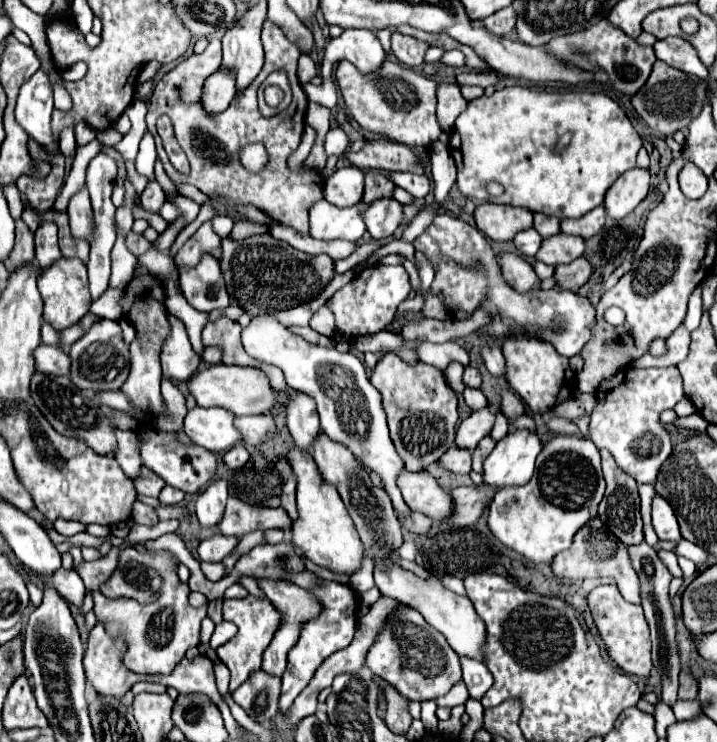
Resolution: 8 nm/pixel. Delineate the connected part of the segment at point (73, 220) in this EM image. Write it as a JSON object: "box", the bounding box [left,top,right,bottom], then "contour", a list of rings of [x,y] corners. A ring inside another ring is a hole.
{"box":[68,186,92,240],"contour":[[[82,186],[68,202],[68,216],[70,216],[70,228],[74,238],[86,238],[90,240],[90,228],[92,228],[92,206],[86,186]]]}

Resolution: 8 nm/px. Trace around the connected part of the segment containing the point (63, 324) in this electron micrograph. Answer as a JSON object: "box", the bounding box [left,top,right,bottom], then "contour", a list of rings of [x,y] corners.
{"box":[38,258,90,330],"contour":[[[60,258],[52,266],[40,270],[38,290],[44,300],[44,320],[54,328],[62,330],[76,324],[90,308],[90,292],[88,292],[88,276],[86,264],[80,258]]]}

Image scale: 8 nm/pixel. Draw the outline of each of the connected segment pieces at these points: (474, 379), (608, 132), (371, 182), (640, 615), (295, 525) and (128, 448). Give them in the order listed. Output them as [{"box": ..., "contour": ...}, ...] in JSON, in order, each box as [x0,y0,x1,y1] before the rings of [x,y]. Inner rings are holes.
[{"box":[464,366,482,388],"contour":[[[468,366],[468,368],[464,370],[464,384],[466,384],[466,386],[470,386],[470,388],[480,388],[480,384],[482,384],[480,372],[478,372],[476,368]]]},{"box":[450,86,642,218],"contour":[[[512,86],[512,88],[502,88],[496,90],[492,96],[480,96],[476,100],[468,102],[468,108],[458,116],[452,132],[450,132],[450,150],[454,154],[454,162],[458,168],[458,188],[466,198],[474,198],[474,200],[482,200],[482,202],[500,202],[500,204],[510,204],[510,206],[522,206],[522,208],[530,208],[532,212],[544,212],[544,214],[554,214],[558,218],[578,218],[590,210],[594,210],[596,206],[600,206],[604,202],[606,190],[616,182],[618,176],[622,176],[626,170],[636,166],[636,154],[642,146],[642,140],[638,136],[638,132],[634,130],[634,126],[630,124],[628,116],[624,114],[624,110],[606,94],[600,92],[538,92],[526,86]],[[490,182],[498,182],[504,186],[504,194],[502,196],[490,196],[486,186]]]},{"box":[364,170,394,202],"contour":[[[368,170],[366,172],[366,190],[364,190],[364,202],[374,202],[378,198],[390,198],[390,192],[394,188],[394,182],[386,178],[378,170]]]},{"box":[588,584,652,676],"contour":[[[608,584],[608,586],[598,586],[590,592],[588,606],[592,610],[598,632],[602,636],[602,640],[606,642],[608,654],[618,664],[618,668],[624,670],[626,674],[648,676],[650,670],[652,670],[650,630],[648,630],[648,624],[646,624],[642,605],[626,604],[624,598],[620,596],[618,588],[614,584]]]},{"box":[288,448,364,574],"contour":[[[292,448],[288,452],[288,460],[298,480],[298,488],[296,488],[298,520],[292,522],[292,542],[304,552],[308,560],[312,560],[318,566],[344,574],[356,572],[360,568],[364,548],[354,528],[354,522],[350,520],[336,488],[328,486],[322,480],[318,466],[314,464],[312,456],[306,456],[306,452],[298,452],[298,448]]]},{"box":[114,428,142,478],"contour":[[[116,428],[116,450],[114,450],[114,458],[120,464],[120,468],[124,470],[124,474],[128,478],[134,478],[138,474],[138,468],[142,466],[142,460],[138,456],[138,448],[134,448],[134,436],[130,436],[130,432]]]}]

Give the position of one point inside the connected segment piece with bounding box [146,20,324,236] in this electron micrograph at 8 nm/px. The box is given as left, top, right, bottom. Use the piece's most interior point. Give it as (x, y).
(212, 143)

